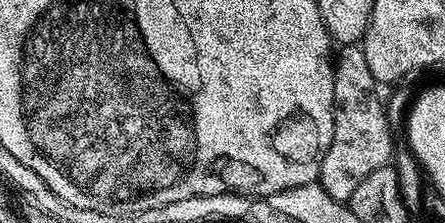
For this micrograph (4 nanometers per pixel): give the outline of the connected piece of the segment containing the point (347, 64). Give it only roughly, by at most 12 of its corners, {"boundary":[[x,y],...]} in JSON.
{"boundary":[[360,43],[333,60],[333,133],[319,183],[347,202],[395,156]]}

